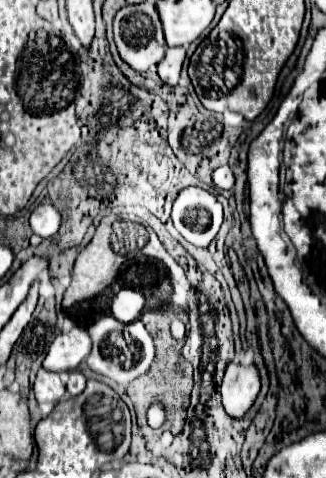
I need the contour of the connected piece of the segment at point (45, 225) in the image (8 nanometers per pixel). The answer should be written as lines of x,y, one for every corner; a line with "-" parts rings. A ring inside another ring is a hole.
39,204
31,212
31,230
41,238
53,236
61,226
61,216
53,204

